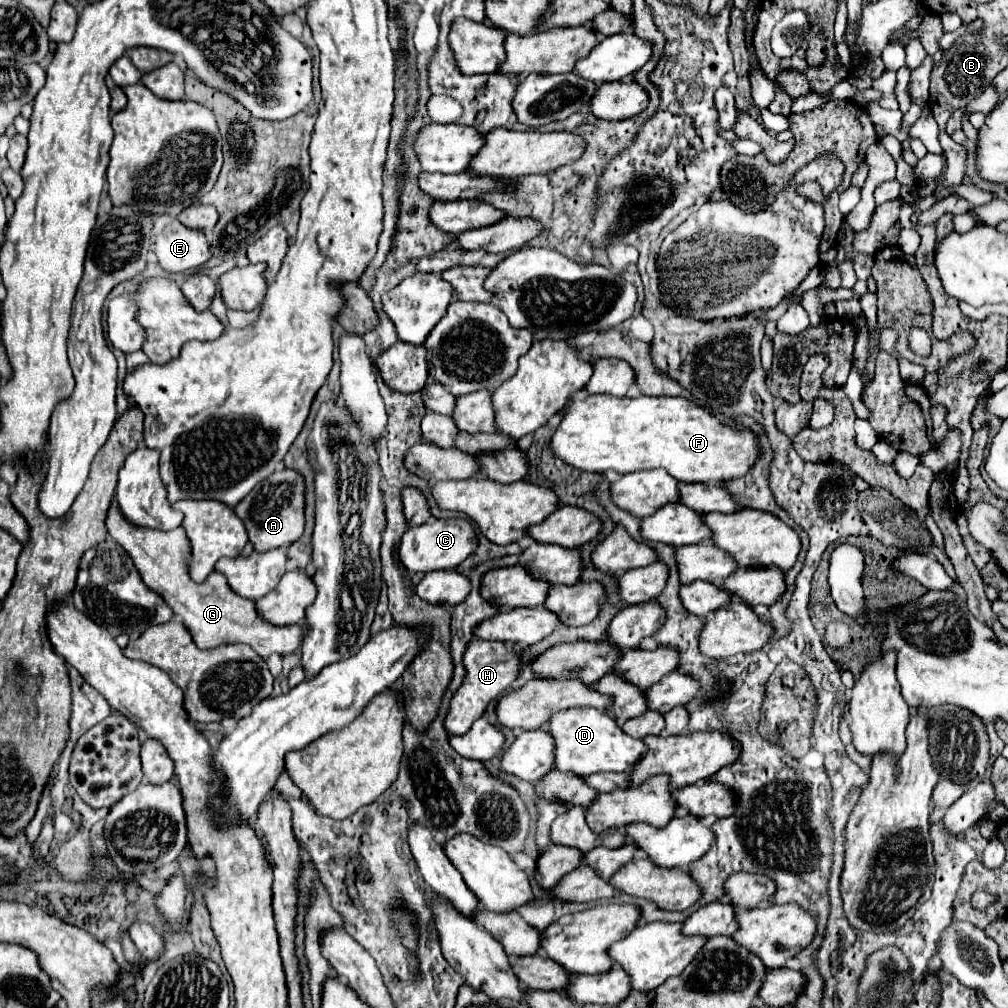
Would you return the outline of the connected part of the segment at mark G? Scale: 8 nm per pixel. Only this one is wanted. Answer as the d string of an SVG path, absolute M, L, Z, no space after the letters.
M117 502L111 504L109 516L107 516L107 530L109 534L129 552L135 566L141 572L143 582L153 588L155 592L161 592L165 600L169 600L173 612L183 618L183 624L189 628L195 644L203 650L221 646L221 644L249 644L261 658L269 658L271 654L291 654L295 652L305 634L307 626L273 626L265 622L255 606L255 600L241 600L237 596L225 576L219 572L213 572L203 584L197 584L189 578L189 538L185 536L183 528L175 528L171 532L161 530L145 530L145 528L133 528L133 524L125 524L121 520L121 512L117 512Z

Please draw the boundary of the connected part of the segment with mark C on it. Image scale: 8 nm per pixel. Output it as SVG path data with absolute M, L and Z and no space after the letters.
M445 518L431 520L417 528L409 528L399 544L399 560L409 572L433 572L433 570L449 570L459 566L467 556L477 550L477 532L471 522L463 518Z

